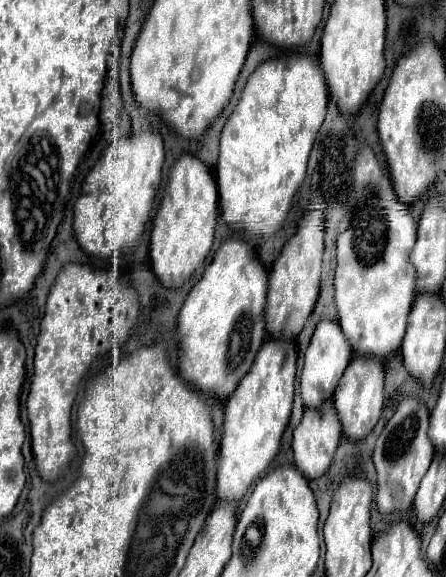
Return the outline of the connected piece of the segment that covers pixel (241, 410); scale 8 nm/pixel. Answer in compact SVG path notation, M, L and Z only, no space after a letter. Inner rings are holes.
M279 339L267 341L259 349L251 371L243 377L243 383L239 383L239 387L227 401L221 451L217 461L217 501L239 503L249 487L275 459L291 415L295 391L295 363L295 343L279 343Z

